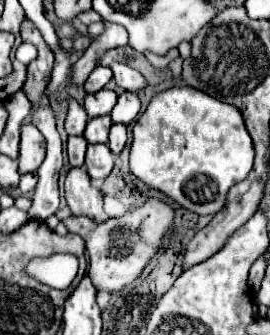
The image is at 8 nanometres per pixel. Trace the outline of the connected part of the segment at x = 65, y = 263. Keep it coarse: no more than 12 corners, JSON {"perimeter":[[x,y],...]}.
{"perimeter":[[73,254],[33,258],[25,274],[37,282],[67,288],[77,276]]}

